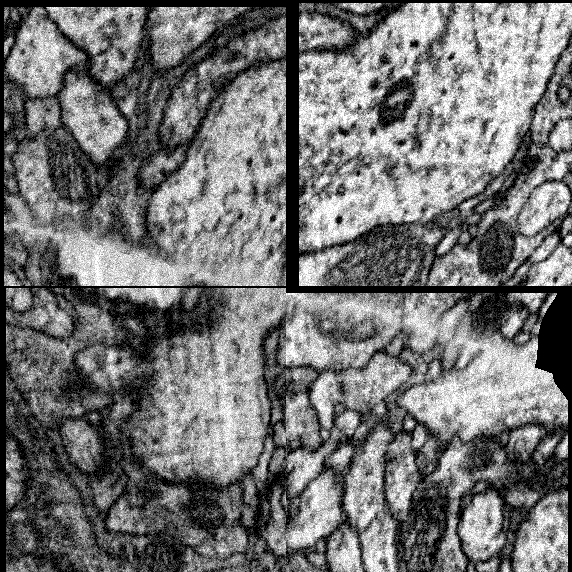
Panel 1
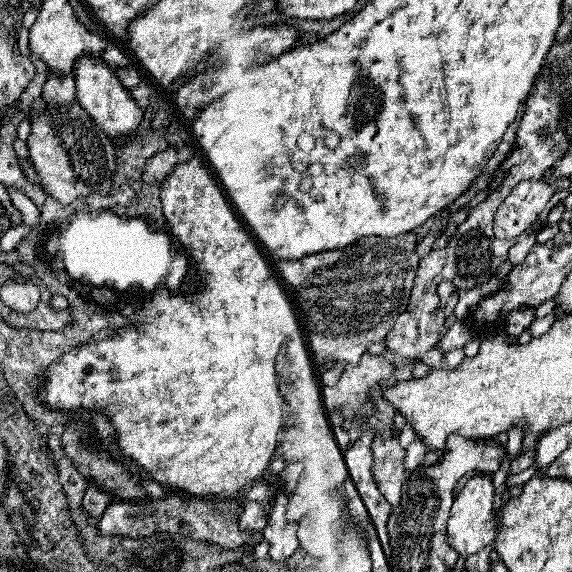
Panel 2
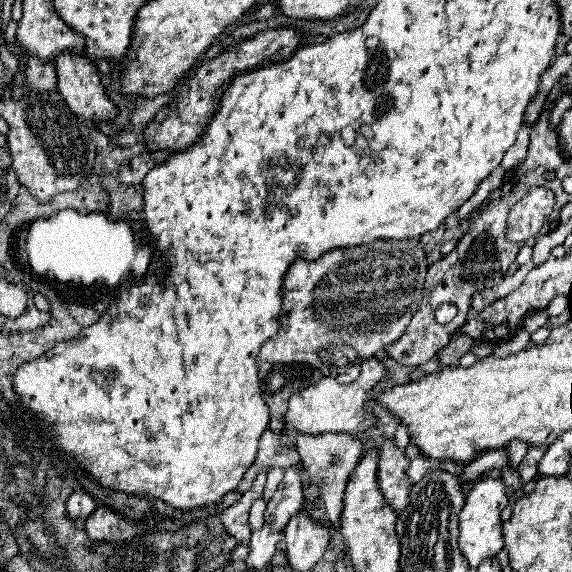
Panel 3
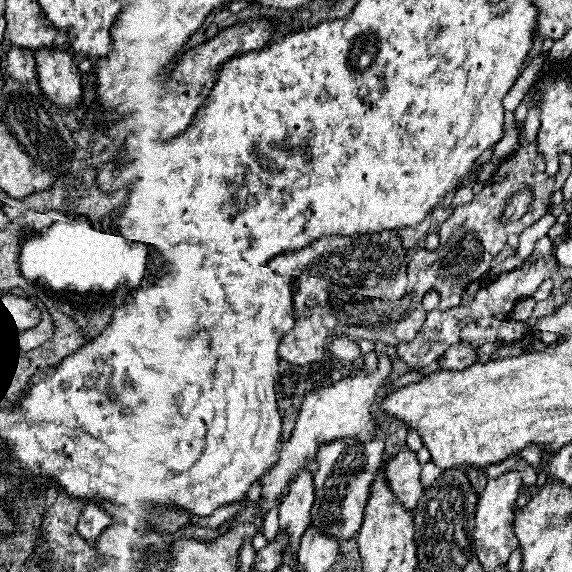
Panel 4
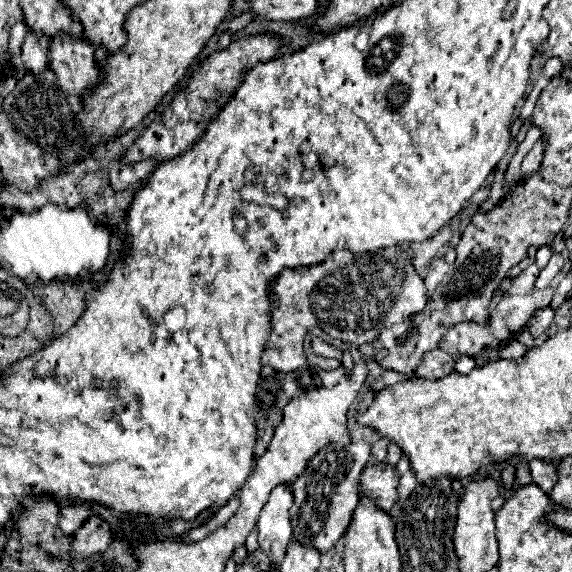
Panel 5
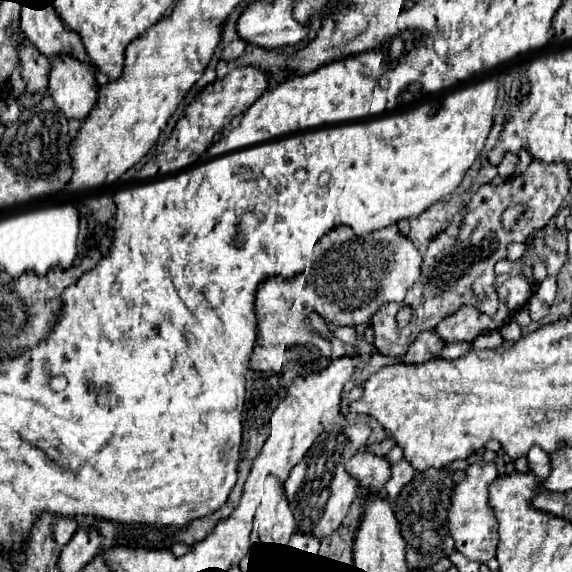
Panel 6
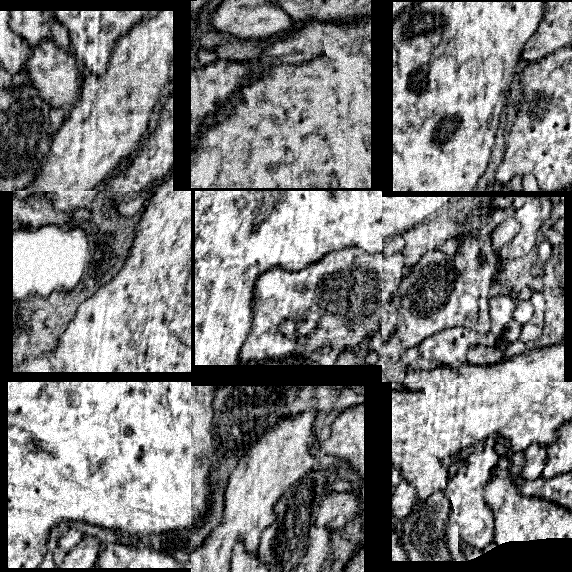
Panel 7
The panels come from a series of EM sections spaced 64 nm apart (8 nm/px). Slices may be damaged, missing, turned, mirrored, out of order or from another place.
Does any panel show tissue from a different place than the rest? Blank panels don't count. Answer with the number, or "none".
none

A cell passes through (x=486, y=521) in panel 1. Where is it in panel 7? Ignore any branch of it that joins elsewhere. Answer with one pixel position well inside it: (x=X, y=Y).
(x=468, y=513)

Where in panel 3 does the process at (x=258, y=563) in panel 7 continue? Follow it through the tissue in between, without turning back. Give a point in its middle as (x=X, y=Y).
(x=287, y=502)

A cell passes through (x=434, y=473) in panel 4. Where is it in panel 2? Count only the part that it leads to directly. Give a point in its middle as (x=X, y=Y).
(x=415, y=453)

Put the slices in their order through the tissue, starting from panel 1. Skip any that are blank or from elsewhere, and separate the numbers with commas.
1, 2, 3, 4, 5, 6, 7

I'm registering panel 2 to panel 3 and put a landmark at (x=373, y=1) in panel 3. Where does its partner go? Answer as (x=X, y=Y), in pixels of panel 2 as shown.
(x=360, y=1)

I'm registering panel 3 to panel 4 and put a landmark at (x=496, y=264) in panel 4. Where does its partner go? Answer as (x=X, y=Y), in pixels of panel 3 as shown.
(x=511, y=275)

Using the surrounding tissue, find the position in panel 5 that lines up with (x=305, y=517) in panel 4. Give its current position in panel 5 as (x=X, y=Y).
(x=288, y=520)

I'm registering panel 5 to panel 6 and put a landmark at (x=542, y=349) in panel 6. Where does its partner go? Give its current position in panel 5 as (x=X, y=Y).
(x=541, y=369)

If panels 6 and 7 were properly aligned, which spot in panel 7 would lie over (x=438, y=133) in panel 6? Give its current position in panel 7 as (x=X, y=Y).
(x=450, y=150)

